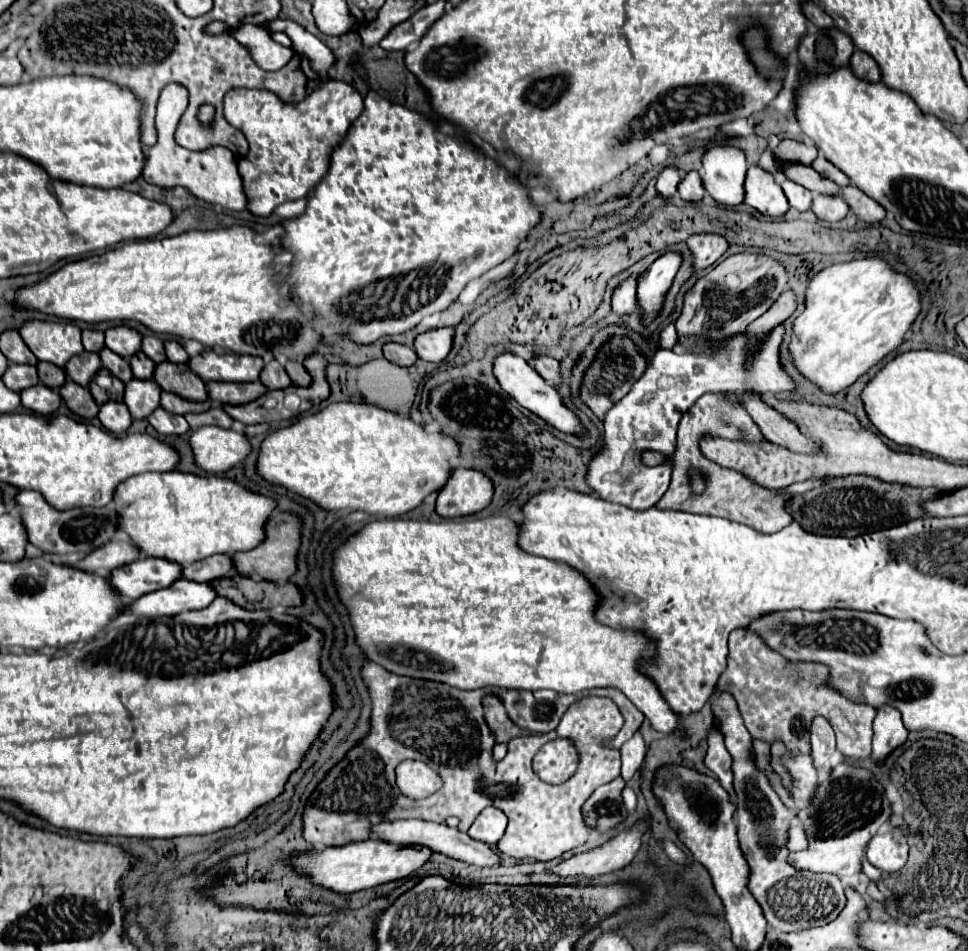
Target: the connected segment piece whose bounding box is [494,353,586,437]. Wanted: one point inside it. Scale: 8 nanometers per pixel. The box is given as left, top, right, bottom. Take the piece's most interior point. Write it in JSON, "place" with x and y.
{"place":[520,380]}

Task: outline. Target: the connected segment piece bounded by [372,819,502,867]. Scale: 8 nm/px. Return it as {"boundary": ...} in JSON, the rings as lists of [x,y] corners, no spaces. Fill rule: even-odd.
{"boundary":[[[406,819],[406,821],[392,821],[388,825],[376,825],[376,829],[372,829],[372,831],[380,839],[400,843],[400,845],[426,845],[432,851],[444,853],[446,857],[452,857],[456,861],[464,861],[464,863],[474,865],[474,867],[500,867],[502,865],[498,853],[490,845],[472,839],[468,833],[462,833],[460,829],[450,829],[444,823],[428,823],[428,821],[418,821],[418,819]]]}

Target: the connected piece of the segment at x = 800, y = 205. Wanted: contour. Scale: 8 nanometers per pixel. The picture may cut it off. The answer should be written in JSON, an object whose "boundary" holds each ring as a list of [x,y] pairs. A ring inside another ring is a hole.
{"boundary":[[[784,179],[784,181],[782,181],[782,189],[784,189],[784,195],[788,197],[790,207],[794,207],[794,209],[798,209],[798,211],[808,211],[808,209],[812,207],[814,195],[808,193],[808,189],[804,189],[802,185],[796,185],[794,181]]]}

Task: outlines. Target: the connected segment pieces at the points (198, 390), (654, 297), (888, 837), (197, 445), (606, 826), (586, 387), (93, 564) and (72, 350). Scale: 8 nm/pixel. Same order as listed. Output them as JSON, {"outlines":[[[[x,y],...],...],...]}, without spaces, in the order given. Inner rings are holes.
{"outlines":[[[[170,361],[158,363],[156,371],[154,371],[154,381],[164,391],[176,393],[190,401],[206,401],[208,399],[208,391],[204,387],[202,379],[186,363],[182,363],[182,365],[170,363]]],[[[680,253],[660,255],[640,277],[636,287],[636,303],[642,309],[642,325],[650,325],[662,311],[666,293],[680,267]]],[[[896,827],[890,833],[884,835],[874,835],[868,847],[868,861],[886,871],[886,873],[896,873],[904,867],[904,863],[908,861],[908,839],[906,839],[906,831]]],[[[216,425],[196,429],[190,437],[190,445],[196,463],[208,473],[224,473],[242,463],[252,451],[250,437],[244,431],[222,429]]],[[[622,777],[610,781],[608,785],[598,787],[582,805],[584,823],[596,829],[598,833],[606,833],[620,825],[628,817],[628,811],[622,801],[624,787],[626,783]]],[[[614,337],[612,341],[608,341],[602,349],[602,353],[598,355],[598,359],[592,363],[592,367],[586,371],[584,375],[584,385],[580,389],[582,401],[594,411],[594,415],[598,419],[604,419],[604,415],[608,413],[608,409],[620,401],[630,389],[632,385],[642,377],[646,365],[650,363],[650,359],[642,357],[634,343],[630,339],[622,339],[622,337]]],[[[116,533],[108,545],[102,545],[100,549],[92,551],[84,561],[76,563],[78,569],[88,569],[90,573],[106,575],[106,571],[114,571],[122,565],[128,565],[140,557],[140,547],[132,543],[132,539],[126,533]]],[[[26,321],[20,327],[20,335],[38,361],[50,361],[62,367],[72,355],[84,349],[80,327],[70,321]]]]}

